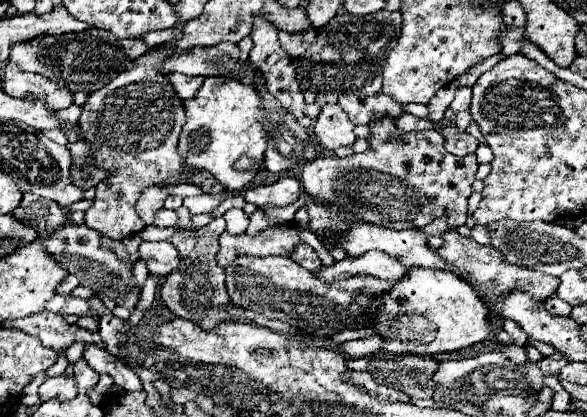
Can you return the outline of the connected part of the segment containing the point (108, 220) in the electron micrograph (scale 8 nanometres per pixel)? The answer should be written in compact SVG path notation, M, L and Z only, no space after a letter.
M162 44L162 48L158 46L138 56L134 64L128 64L128 68L120 72L112 82L102 86L98 92L90 94L82 106L80 128L82 128L84 142L88 142L92 150L92 158L88 160L88 164L106 170L106 178L96 184L96 196L92 200L92 206L86 210L86 226L102 232L104 236L112 240L122 240L126 236L132 236L146 226L136 212L136 202L146 188L176 186L180 184L180 180L184 184L202 184L202 180L210 176L206 170L186 164L184 158L178 154L178 134L186 122L184 102L178 98L174 86L168 82L168 76L160 72L160 66L164 66L170 54L172 52L166 52L166 44Z

